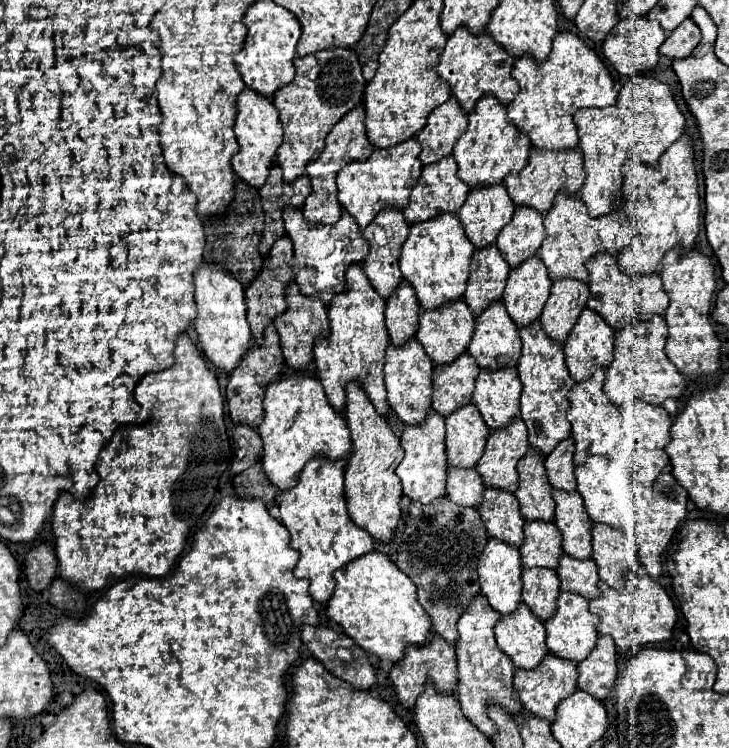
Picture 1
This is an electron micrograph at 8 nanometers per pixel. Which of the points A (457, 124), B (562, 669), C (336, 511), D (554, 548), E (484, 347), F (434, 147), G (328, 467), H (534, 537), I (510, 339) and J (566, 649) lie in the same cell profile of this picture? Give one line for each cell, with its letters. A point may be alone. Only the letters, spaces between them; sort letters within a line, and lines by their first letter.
A F
B
C G
D H
E I
J

